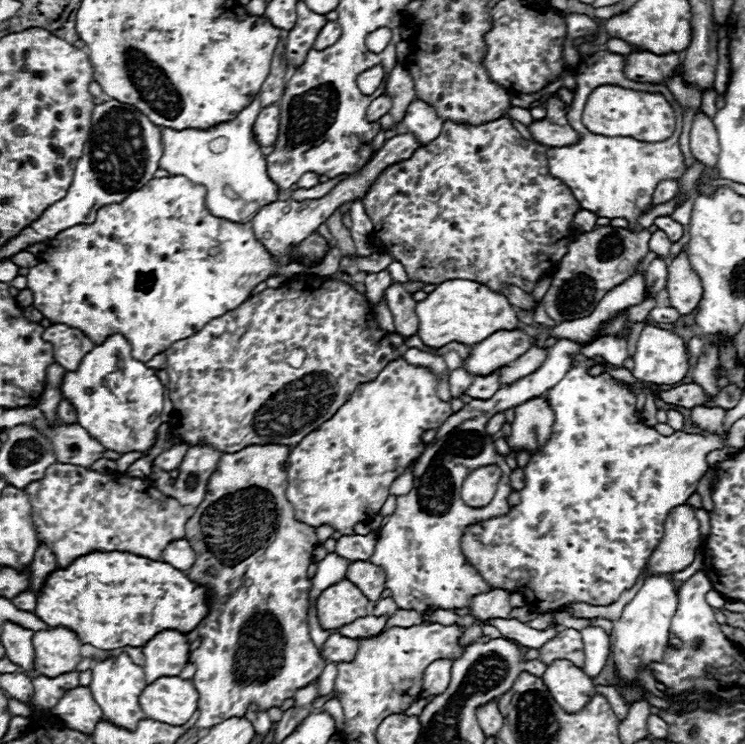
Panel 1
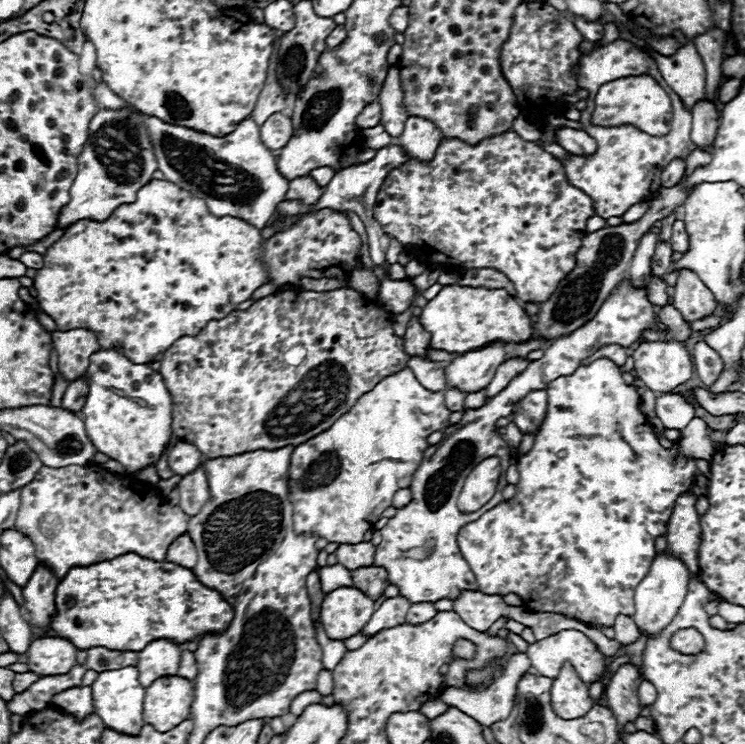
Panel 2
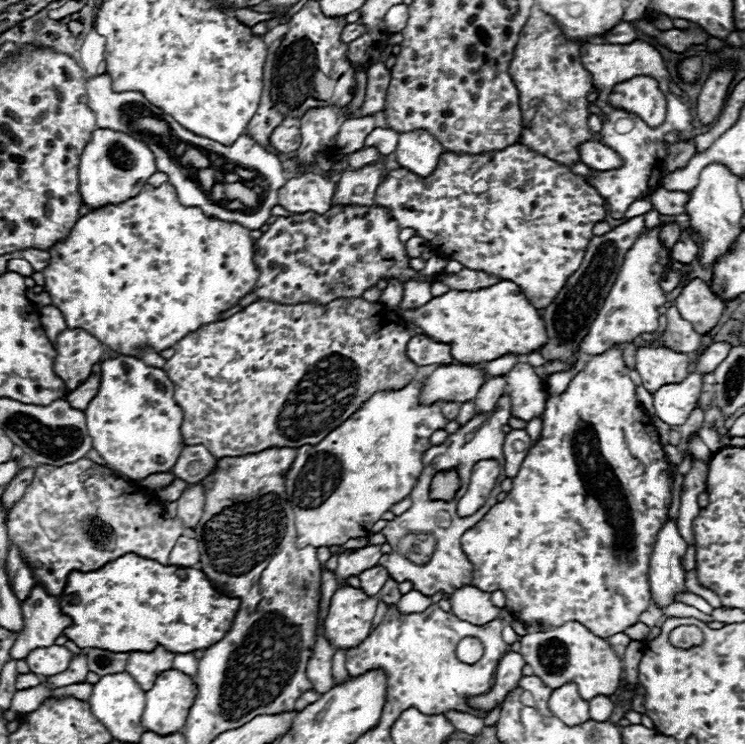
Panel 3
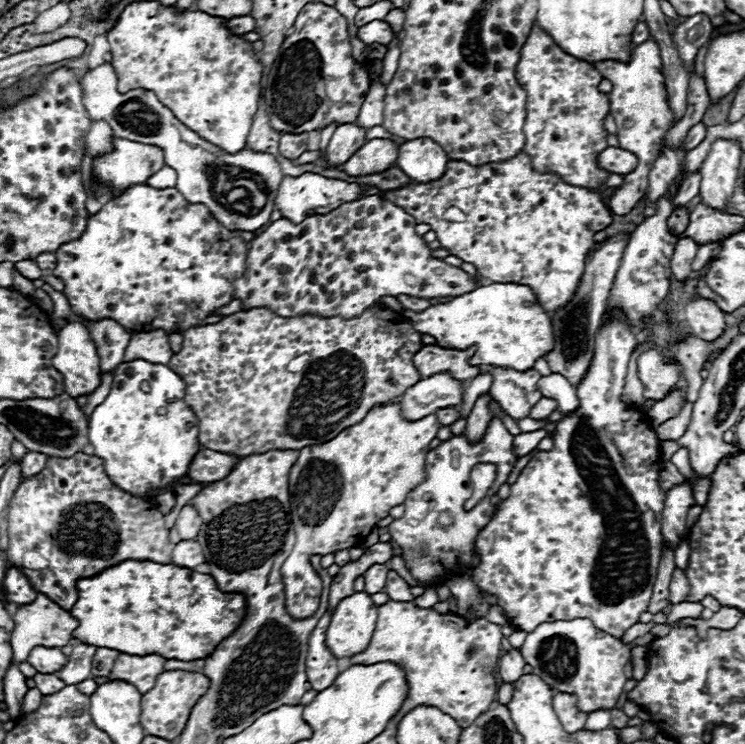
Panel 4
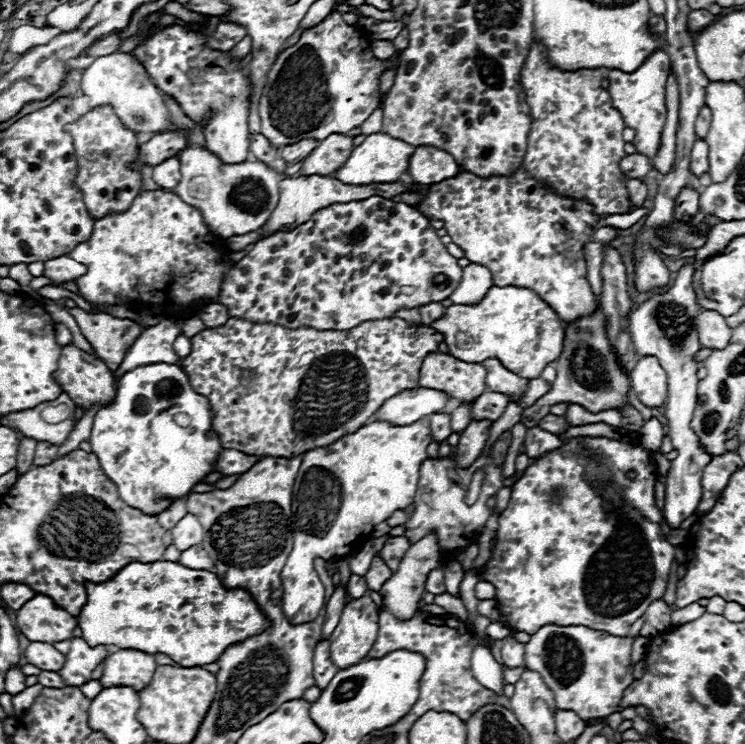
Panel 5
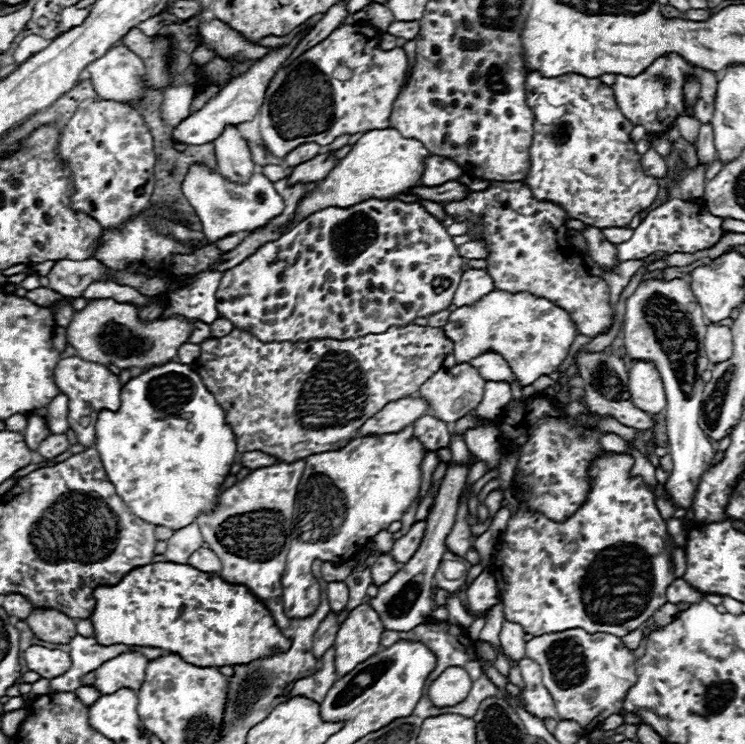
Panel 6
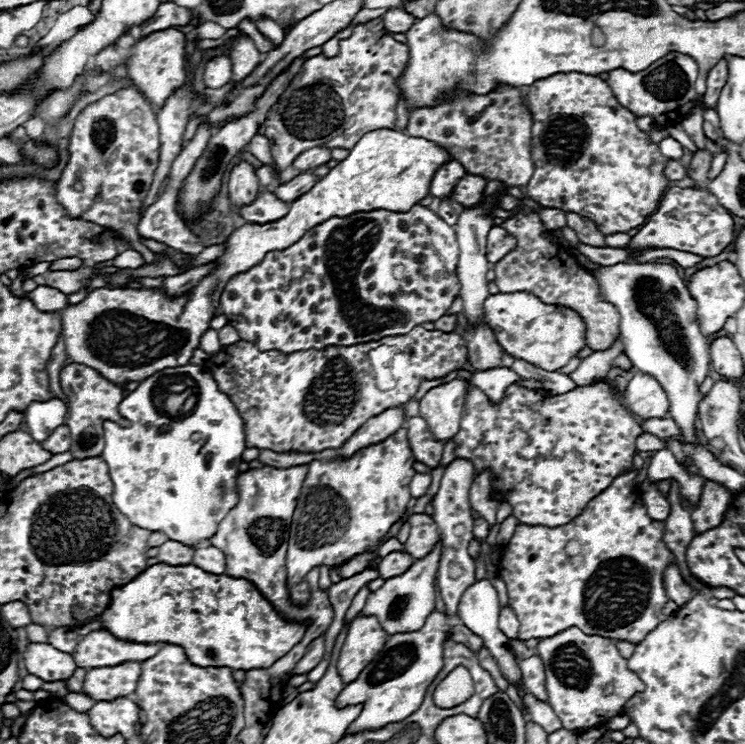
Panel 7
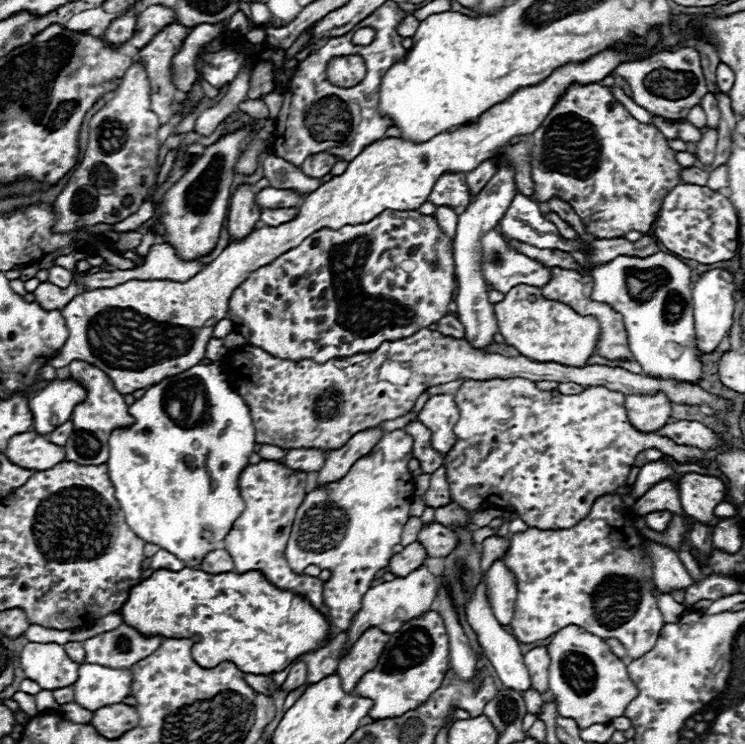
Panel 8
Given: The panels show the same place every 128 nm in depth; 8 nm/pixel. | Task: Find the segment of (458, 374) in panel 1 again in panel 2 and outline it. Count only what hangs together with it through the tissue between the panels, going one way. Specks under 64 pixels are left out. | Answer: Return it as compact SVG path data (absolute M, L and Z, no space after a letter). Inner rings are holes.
M454 388L444 392L444 404L446 404L446 408L450 412L460 412L464 408L464 398L466 398L466 394L462 394L462 392L454 390Z

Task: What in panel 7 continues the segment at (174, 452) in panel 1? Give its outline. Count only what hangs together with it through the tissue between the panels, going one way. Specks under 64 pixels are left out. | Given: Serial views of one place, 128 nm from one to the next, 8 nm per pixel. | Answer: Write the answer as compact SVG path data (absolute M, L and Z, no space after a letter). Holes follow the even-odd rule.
M262 450L258 460L264 462L266 466L290 468L290 466L310 464L314 460L314 454L310 454L310 452L272 452L272 450Z

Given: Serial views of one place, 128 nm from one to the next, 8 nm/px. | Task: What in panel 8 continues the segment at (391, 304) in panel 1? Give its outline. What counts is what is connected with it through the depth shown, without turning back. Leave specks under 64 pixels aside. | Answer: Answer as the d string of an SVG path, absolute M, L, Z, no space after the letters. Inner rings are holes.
M438 394L428 398L426 406L418 414L418 420L432 432L432 448L442 456L454 446L454 424L458 420L458 408L450 394Z

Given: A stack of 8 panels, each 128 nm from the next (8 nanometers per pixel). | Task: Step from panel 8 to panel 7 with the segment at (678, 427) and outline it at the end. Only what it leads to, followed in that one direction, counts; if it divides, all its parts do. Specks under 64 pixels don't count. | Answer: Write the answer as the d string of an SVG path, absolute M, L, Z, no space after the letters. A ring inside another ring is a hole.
M664 418L664 420L646 420L646 422L640 422L644 432L648 434L654 434L658 438L678 438L682 432L678 428L678 424L672 420L672 418Z

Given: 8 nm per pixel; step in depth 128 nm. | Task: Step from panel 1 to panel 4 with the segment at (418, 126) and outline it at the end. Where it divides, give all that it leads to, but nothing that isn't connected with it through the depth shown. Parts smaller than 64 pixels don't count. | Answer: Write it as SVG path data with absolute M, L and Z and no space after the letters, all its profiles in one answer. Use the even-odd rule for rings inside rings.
M406 140L400 146L396 166L404 170L404 174L414 182L432 182L444 176L448 164L446 152L434 140Z

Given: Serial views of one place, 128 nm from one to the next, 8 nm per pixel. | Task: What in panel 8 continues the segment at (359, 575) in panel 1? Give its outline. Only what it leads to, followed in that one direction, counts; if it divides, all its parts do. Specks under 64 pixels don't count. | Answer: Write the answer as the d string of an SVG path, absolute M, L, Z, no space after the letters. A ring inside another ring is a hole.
M412 542L408 544L400 554L390 558L390 572L396 576L408 576L408 572L414 572L416 568L424 566L426 562L426 550L420 542Z

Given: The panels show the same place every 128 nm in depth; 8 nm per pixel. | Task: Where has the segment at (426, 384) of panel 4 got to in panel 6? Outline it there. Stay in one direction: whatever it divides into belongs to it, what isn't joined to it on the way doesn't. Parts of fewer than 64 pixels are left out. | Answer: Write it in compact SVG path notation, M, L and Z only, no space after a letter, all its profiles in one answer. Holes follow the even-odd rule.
M416 396L400 398L392 404L386 404L376 416L368 418L364 426L358 430L358 436L376 436L376 434L392 434L410 426L414 420L428 412L428 404Z

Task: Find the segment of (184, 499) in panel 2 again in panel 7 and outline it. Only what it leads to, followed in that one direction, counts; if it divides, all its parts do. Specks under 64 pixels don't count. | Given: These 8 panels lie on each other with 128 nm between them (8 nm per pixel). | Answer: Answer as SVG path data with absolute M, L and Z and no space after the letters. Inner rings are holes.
M168 540L160 546L156 558L170 566L184 566L184 564L192 562L192 556L194 556L194 548L188 548L184 544L176 544L174 540Z

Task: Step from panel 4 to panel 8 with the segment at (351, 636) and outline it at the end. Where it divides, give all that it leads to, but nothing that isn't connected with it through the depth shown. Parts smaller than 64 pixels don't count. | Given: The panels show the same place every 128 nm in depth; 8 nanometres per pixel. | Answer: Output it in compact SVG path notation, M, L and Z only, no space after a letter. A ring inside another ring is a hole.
M368 628L368 632L364 632L364 636L356 640L348 656L344 656L336 668L336 674L342 680L344 692L354 692L358 680L378 664L378 658L386 648L388 640L390 640L390 634L378 628Z

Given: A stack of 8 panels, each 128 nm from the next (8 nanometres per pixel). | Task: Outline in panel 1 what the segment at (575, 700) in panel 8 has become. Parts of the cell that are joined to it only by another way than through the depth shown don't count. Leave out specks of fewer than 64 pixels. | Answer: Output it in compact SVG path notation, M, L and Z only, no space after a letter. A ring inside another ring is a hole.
M566 628L562 632L558 632L552 640L548 640L540 650L538 660L544 662L546 666L552 664L558 658L566 658L572 664L576 664L578 668L584 668L584 642L582 642L582 634L574 628Z

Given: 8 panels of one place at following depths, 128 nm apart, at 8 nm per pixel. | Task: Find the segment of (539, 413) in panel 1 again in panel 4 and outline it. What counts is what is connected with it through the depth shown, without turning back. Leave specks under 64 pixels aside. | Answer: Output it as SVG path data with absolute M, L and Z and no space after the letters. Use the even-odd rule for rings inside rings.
M486 368L492 374L490 396L512 418L526 418L542 394L536 390L540 374L536 370L512 372L510 368Z

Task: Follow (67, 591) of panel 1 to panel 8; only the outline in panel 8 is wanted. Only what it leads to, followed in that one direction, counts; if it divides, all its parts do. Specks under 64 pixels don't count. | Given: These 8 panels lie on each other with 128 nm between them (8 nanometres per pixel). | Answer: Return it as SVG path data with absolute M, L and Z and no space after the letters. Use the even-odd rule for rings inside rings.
M182 568L178 572L172 572L172 570L156 570L148 580L140 582L136 588L132 588L130 592L130 598L126 600L126 604L120 608L120 614L122 614L122 620L124 624L136 628L138 632L142 632L144 636L154 636L154 634L162 634L166 638L192 638L192 636L200 636L200 642L196 642L192 646L192 658L196 660L196 664L200 664L202 668L214 668L218 666L220 662L234 662L244 674L274 674L274 672L282 672L284 668L288 668L296 658L300 658L302 654L308 654L308 652L316 652L320 646L324 646L328 642L328 638L332 634L332 626L328 622L326 616L322 616L306 598L298 596L298 594L292 594L288 590L280 590L276 588L272 582L266 580L266 576L258 570L252 570L252 572L244 572L244 574L236 574L236 572L222 572L222 574L208 574L208 572L202 572L202 570L194 570L194 568Z

